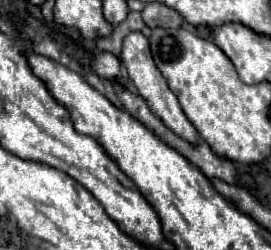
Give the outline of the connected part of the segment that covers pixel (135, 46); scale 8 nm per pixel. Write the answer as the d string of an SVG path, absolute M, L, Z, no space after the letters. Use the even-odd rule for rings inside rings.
M134 31L134 33L126 35L126 39L124 39L124 43L122 43L122 61L124 61L124 67L126 67L126 71L128 71L130 81L134 83L136 91L144 97L144 101L146 101L148 107L150 107L150 111L152 111L156 117L160 117L162 123L164 123L166 127L170 127L176 135L180 135L180 137L186 139L188 143L192 143L192 139L196 139L196 143L198 143L198 133L196 133L196 129L194 129L192 123L186 119L184 111L182 111L180 105L178 105L176 95L168 89L166 79L160 75L158 67L154 65L152 55L150 55L150 47L148 47L148 39L146 39L140 31Z

